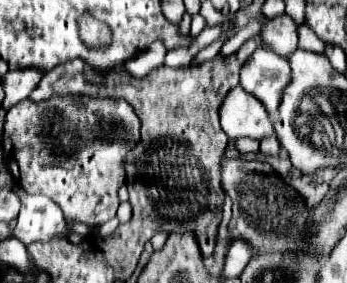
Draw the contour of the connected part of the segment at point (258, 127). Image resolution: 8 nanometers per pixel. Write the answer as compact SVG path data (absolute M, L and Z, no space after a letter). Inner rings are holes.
M235 86L225 96L219 116L229 140L235 140L239 136L263 140L275 132L273 122L265 112L265 106L251 92L245 92L245 88L241 86Z

